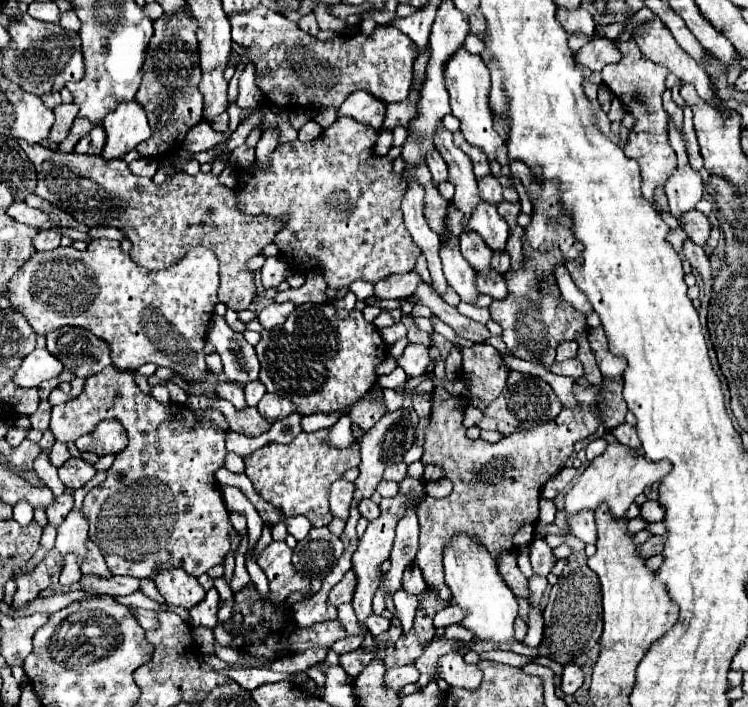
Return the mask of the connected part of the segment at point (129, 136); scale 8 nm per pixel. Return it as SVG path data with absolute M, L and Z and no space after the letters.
M138 101L118 103L118 107L106 115L102 127L108 135L102 149L104 159L118 159L152 135L146 111Z

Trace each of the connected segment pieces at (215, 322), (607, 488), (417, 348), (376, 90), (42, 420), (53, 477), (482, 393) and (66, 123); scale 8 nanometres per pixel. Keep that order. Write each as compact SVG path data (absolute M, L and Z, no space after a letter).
M212 315L206 329L206 341L214 345L216 353L220 355L224 375L230 383L244 387L246 383L258 379L260 363L254 347L244 339L242 333L234 331L224 317Z
M608 445L608 449L592 460L586 468L586 474L582 474L578 481L566 491L564 495L564 513L566 513L566 527L560 529L560 535L570 537L570 517L580 511L596 511L602 503L608 505L610 513L616 519L622 519L626 509L632 505L632 501L652 483L660 481L672 465L668 461L664 463L652 463L646 457L634 457L632 449L624 445Z
M412 343L404 349L402 357L398 359L398 365L406 371L408 377L418 377L424 375L430 363L430 355L428 355L428 347L420 345L420 343Z
M262 3L252 11L230 13L228 19L232 25L232 41L250 47L248 61L256 65L256 73L264 71L264 67L272 67L272 75L256 75L256 85L264 97L278 107L340 107L354 91L366 91L382 103L404 101L408 97L416 43L392 25L376 25L370 37L358 33L356 37L336 35L330 41L320 41Z
M41 400L37 411L29 417L31 428L39 429L42 432L47 430L49 428L51 410L52 405L50 405L48 400Z
M36 459L36 473L38 473L38 477L52 489L52 493L54 493L56 497L66 491L64 483L60 483L60 479L58 479L56 467L54 467L48 459Z
M476 343L462 351L462 375L470 393L492 403L506 385L508 369L500 367L500 353L488 343Z
M60 103L58 107L54 107L56 121L54 121L52 129L50 129L48 141L52 141L52 143L64 141L70 127L72 127L72 121L76 119L76 113L78 113L78 107L74 103Z

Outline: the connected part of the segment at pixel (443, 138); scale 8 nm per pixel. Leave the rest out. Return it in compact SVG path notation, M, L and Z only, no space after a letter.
M440 127L440 131L436 133L436 149L438 153L444 157L444 161L448 163L448 181L456 187L454 193L454 207L462 213L464 223L462 229L468 229L468 221L472 211L476 209L476 205L480 203L480 193L478 193L478 183L476 177L472 173L472 161L468 159L468 155L464 151L460 151L454 141L452 141L452 133L444 131L444 127Z

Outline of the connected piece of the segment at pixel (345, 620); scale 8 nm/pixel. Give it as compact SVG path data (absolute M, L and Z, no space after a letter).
M350 603L342 604L340 607L337 607L337 613L340 623L346 627L346 633L348 633L348 636L354 635L356 631L360 631L358 621L356 621L355 611Z

